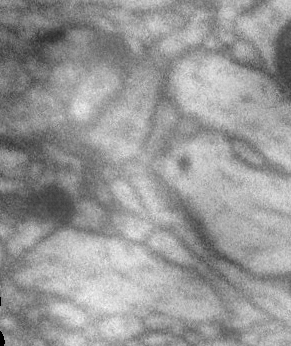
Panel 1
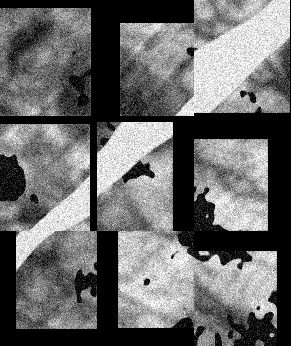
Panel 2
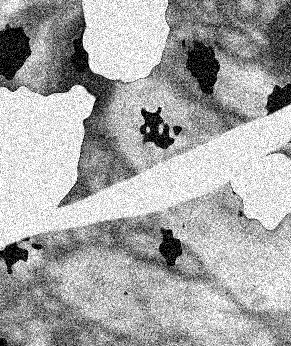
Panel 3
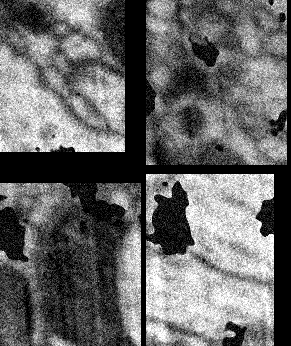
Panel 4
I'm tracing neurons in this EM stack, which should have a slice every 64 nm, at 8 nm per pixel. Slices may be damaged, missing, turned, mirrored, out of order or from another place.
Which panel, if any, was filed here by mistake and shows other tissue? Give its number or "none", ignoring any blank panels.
none

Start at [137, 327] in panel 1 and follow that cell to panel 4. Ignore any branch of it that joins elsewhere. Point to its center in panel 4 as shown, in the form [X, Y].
[273, 146]

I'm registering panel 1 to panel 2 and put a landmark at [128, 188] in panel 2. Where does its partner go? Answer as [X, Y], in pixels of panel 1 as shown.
[138, 169]

